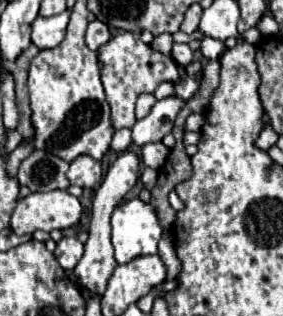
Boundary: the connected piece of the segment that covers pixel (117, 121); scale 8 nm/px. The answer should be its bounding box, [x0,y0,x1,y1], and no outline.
[97,32,179,130]

